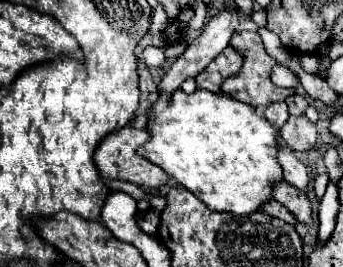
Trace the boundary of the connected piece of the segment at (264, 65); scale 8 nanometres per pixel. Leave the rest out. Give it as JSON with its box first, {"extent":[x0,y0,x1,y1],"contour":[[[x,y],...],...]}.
{"extent":[221,30,295,108],"contour":[[[245,30],[245,32],[235,32],[235,34],[231,36],[231,42],[229,42],[229,44],[243,56],[243,66],[241,66],[239,74],[229,76],[229,78],[221,84],[221,92],[223,92],[223,94],[227,94],[227,96],[231,96],[231,98],[235,98],[235,100],[239,100],[239,102],[245,102],[245,104],[249,104],[249,106],[255,106],[255,108],[257,108],[257,106],[267,108],[269,104],[279,102],[279,100],[285,100],[287,96],[295,94],[293,88],[279,88],[279,86],[275,86],[275,84],[271,82],[271,70],[273,70],[273,66],[275,66],[277,62],[275,62],[275,58],[271,58],[271,56],[265,52],[265,46],[263,46],[263,42],[261,42],[261,38],[259,38],[257,32],[249,32],[249,30]]]}

